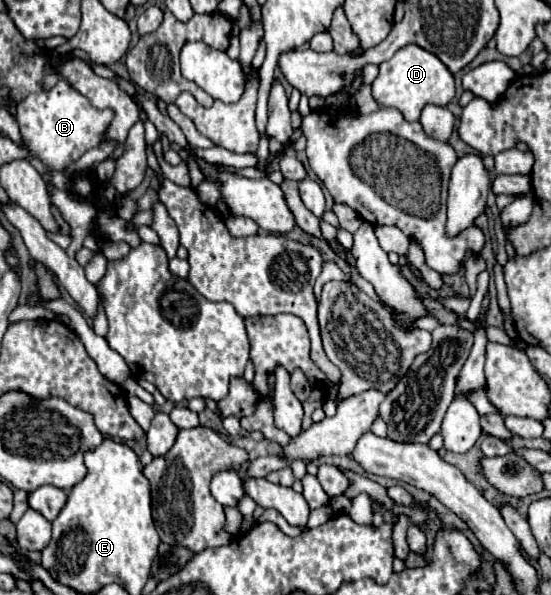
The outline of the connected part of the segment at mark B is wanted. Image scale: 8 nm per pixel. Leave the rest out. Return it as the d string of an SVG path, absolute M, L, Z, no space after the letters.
M59 81L51 91L29 95L17 105L17 123L23 141L33 157L39 157L49 169L63 171L71 161L77 161L85 151L97 147L113 117L113 111L97 111L89 99L71 89L66 81Z

